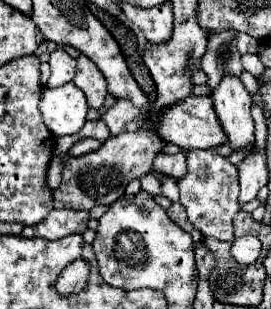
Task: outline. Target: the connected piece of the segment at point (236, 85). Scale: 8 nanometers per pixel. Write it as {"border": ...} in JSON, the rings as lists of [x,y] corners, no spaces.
{"border":[[[223,75],[219,85],[213,89],[211,99],[229,145],[235,151],[247,147],[255,139],[255,123],[251,119],[251,95],[241,79],[235,75]]]}

